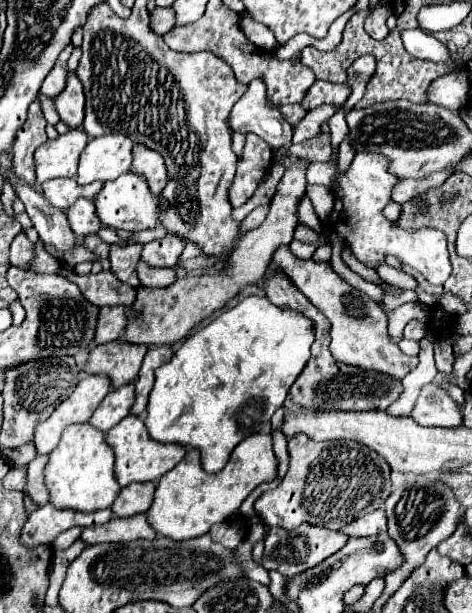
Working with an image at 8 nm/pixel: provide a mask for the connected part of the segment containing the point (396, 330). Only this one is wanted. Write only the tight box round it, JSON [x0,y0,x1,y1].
[387,303,419,343]

